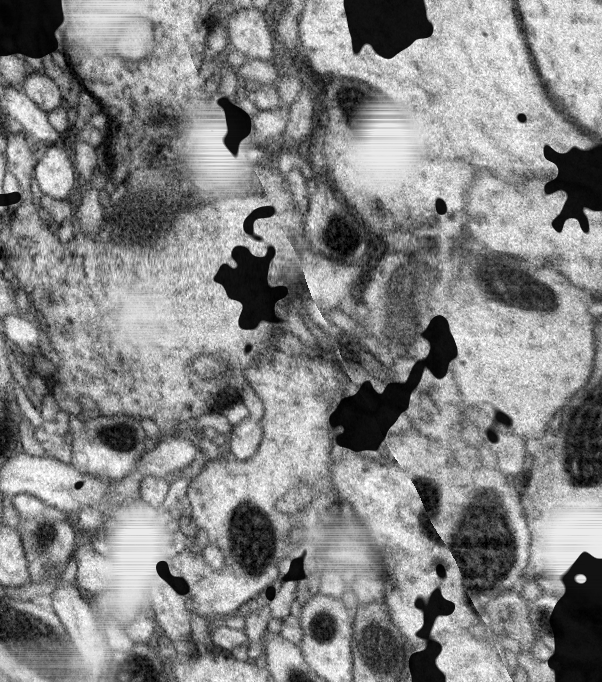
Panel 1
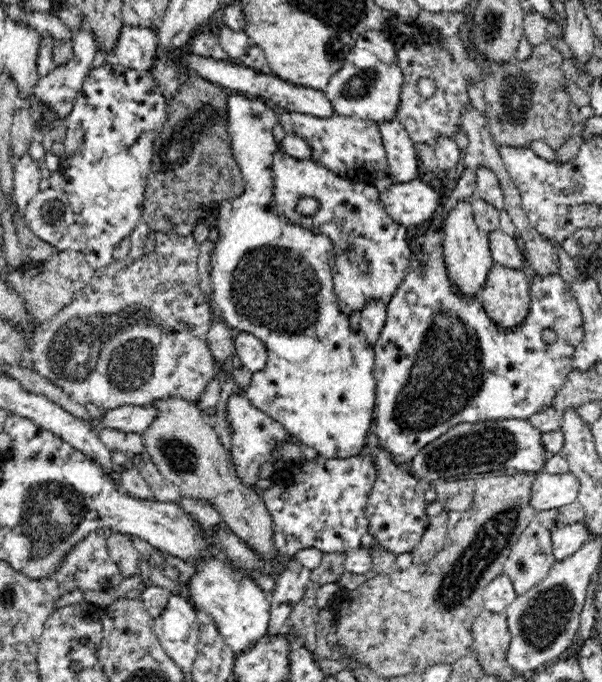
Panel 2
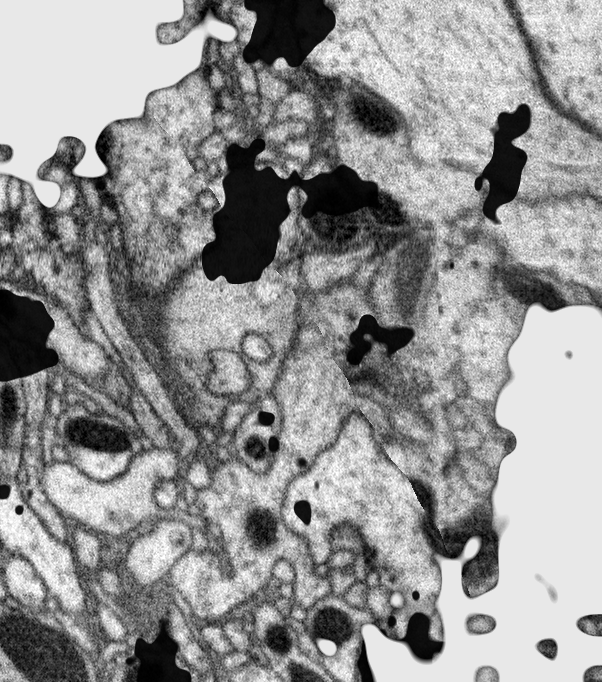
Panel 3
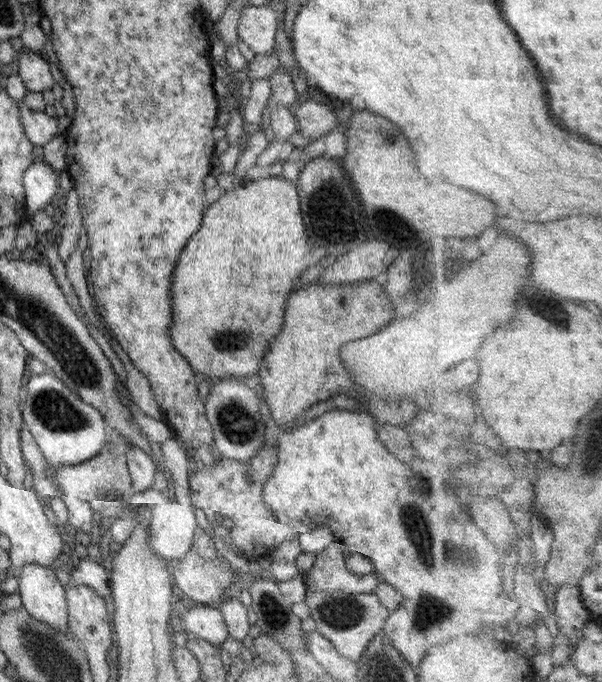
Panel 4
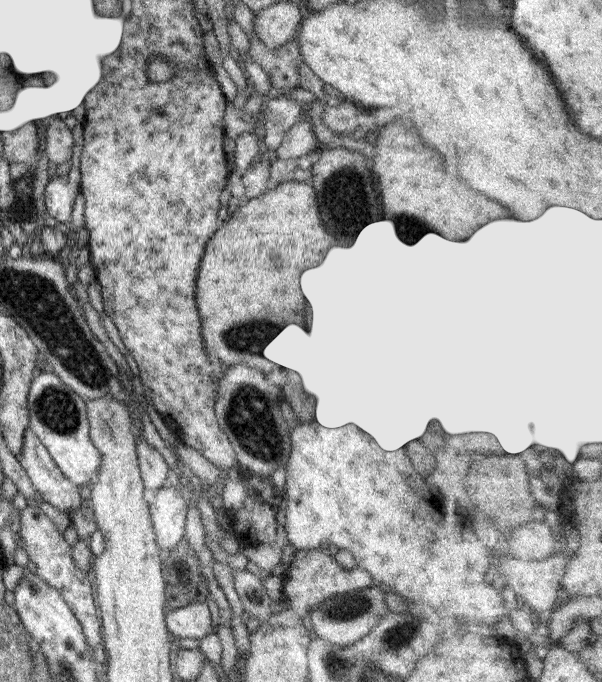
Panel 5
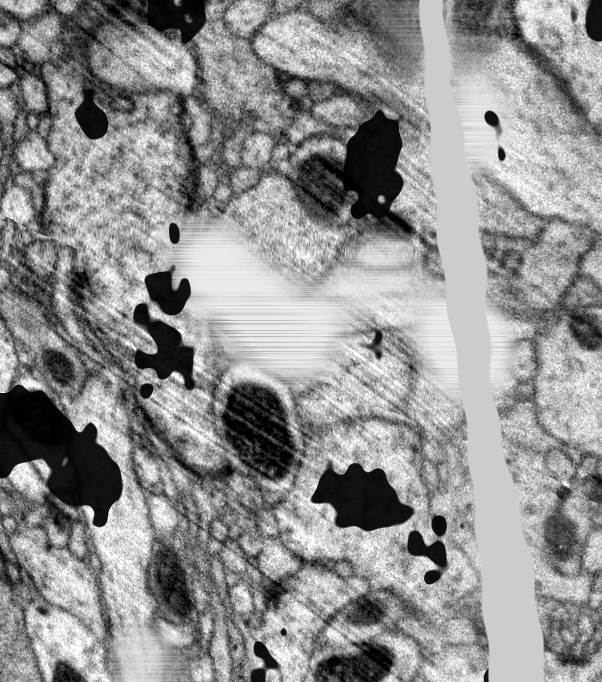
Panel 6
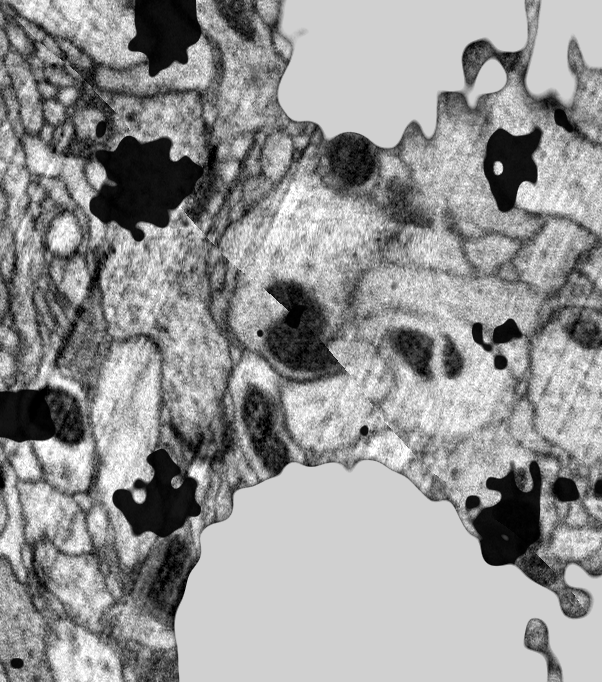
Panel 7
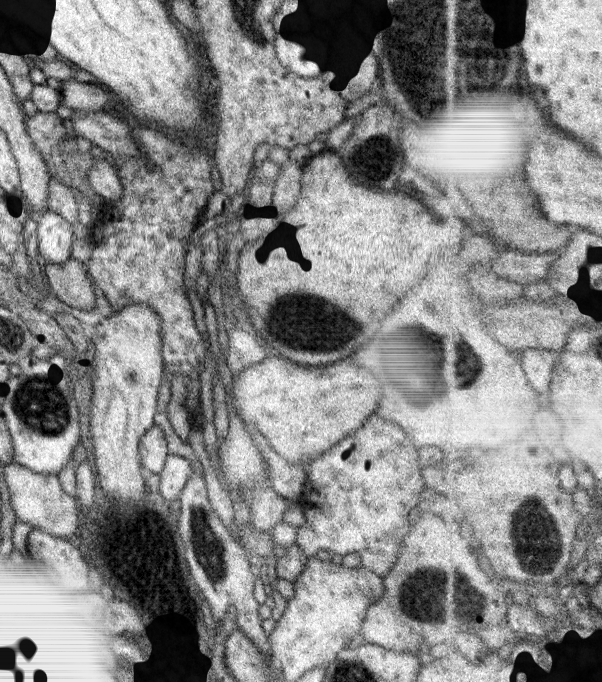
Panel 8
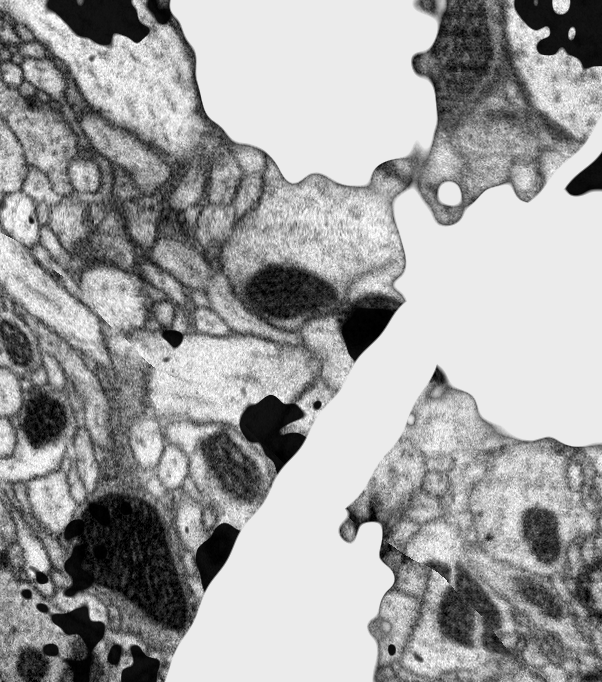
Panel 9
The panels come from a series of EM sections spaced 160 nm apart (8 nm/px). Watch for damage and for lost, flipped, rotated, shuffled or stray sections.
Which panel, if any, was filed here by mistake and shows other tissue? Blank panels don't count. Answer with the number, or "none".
2

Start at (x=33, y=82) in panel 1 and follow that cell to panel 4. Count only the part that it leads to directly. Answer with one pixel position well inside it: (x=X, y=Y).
(x=34, y=71)

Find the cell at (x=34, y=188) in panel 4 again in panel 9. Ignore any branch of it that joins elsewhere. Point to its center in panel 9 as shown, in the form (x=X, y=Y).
(x=17, y=214)

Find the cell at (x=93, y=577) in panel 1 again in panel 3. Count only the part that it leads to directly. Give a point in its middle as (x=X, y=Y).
(x=87, y=546)

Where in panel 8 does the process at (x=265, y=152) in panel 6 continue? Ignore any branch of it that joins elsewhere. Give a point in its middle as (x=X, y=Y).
(x=286, y=191)

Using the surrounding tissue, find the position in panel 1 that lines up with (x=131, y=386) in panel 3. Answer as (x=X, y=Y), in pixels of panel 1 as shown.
(x=126, y=382)

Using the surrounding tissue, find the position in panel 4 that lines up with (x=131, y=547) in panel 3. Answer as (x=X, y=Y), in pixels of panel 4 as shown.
(x=131, y=533)

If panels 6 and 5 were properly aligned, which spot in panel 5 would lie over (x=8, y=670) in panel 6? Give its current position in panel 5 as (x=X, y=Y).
(x=4, y=662)

